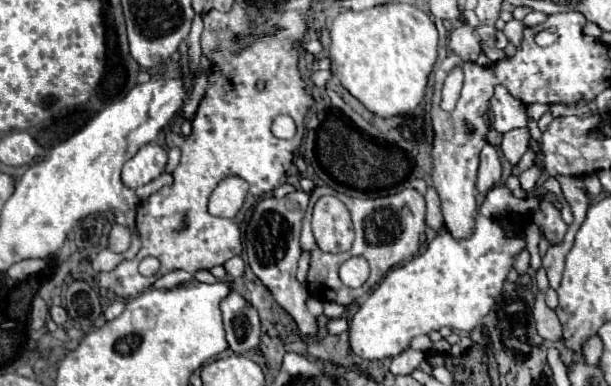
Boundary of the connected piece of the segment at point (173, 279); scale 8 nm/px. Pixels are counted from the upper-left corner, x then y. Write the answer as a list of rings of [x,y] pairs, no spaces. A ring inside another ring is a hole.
[[[171,271],[171,273],[163,275],[161,279],[157,279],[153,287],[165,287],[165,289],[171,289],[171,287],[183,285],[183,283],[187,283],[187,281],[195,281],[193,275],[189,275],[187,271]]]

